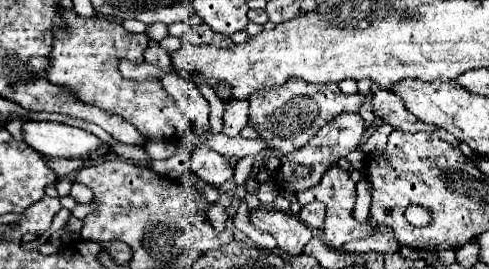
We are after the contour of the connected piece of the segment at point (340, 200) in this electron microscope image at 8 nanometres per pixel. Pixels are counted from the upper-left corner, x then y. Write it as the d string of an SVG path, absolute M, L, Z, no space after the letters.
M331 167L319 185L311 187L311 189L303 189L297 193L297 199L299 203L311 203L311 201L319 201L327 207L327 217L325 217L325 227L323 227L323 233L325 233L325 245L331 247L331 249L339 249L343 243L347 241L353 241L353 239L365 239L369 235L373 235L373 227L371 225L359 225L355 219L353 219L353 205L355 205L355 183L351 181L349 173L341 167Z

